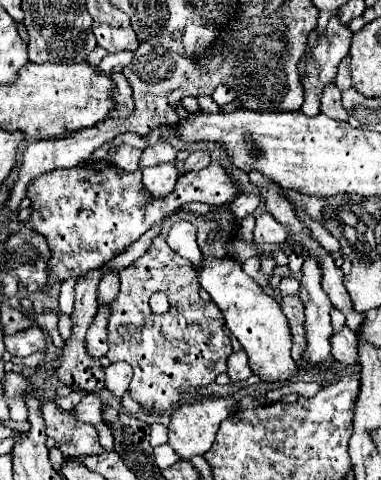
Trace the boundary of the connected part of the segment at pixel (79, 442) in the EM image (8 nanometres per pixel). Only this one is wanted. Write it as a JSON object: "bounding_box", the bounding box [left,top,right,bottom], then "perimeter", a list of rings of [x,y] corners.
{"bounding_box":[42,397,104,455],"perimeter":[[[46,397],[42,401],[42,415],[46,423],[46,435],[56,441],[56,447],[64,455],[98,455],[104,449],[98,443],[98,433],[92,425],[80,423],[72,411],[60,411],[54,399]]]}

